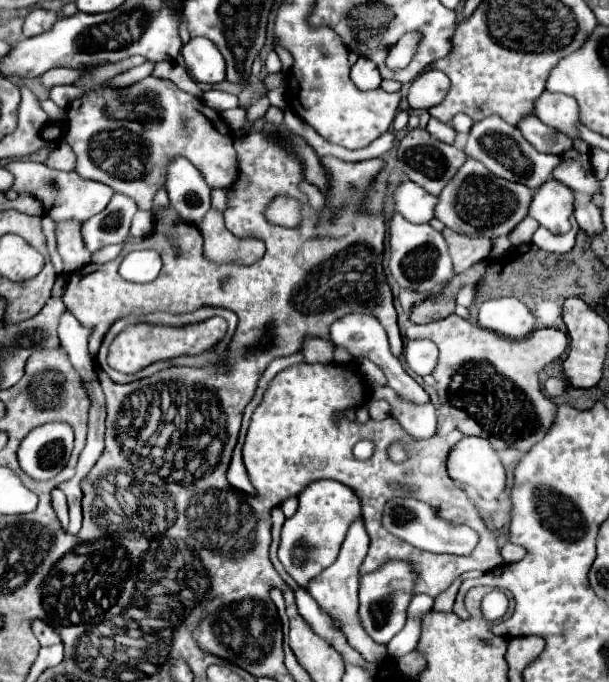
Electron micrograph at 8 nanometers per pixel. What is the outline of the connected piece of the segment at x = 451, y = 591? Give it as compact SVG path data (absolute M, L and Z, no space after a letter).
M470 572L464 573L458 577L446 591L442 591L436 599L434 599L434 609L436 611L452 611L452 605L454 605L454 597L458 593L458 587L461 586L463 580L471 578Z

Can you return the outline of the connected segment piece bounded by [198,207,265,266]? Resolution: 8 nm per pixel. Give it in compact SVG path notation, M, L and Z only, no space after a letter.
M210 209L198 225L204 237L204 255L214 263L248 266L265 253L265 245L254 237L236 237L224 224L224 209Z

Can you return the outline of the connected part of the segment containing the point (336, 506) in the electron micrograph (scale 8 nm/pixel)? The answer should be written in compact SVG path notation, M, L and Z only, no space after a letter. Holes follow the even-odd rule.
M320 479L310 483L300 495L298 495L298 509L296 513L286 519L284 527L282 527L282 541L278 547L278 557L284 565L284 569L294 577L294 581L300 587L306 587L306 583L316 577L322 569L330 567L340 551L340 545L346 537L348 525L352 523L352 517L360 515L360 501L356 497L356 493L342 485L340 481L332 481L332 479ZM298 539L308 539L308 551L304 555L302 565L294 563L294 547L298 543Z

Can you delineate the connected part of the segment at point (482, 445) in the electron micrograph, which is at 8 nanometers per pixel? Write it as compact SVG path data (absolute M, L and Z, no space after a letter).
M464 437L452 447L448 475L462 485L472 485L486 501L496 499L506 487L506 471L492 445L482 437Z

